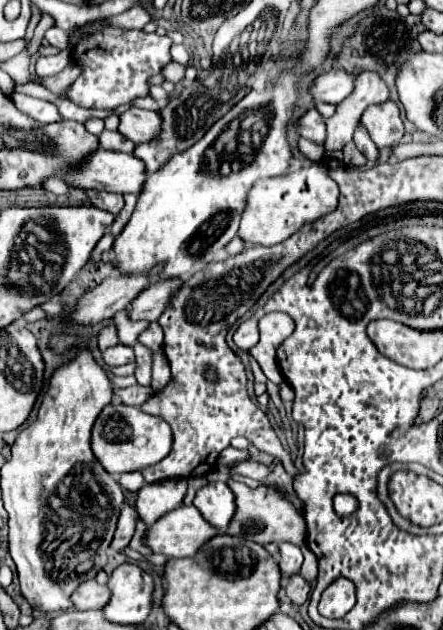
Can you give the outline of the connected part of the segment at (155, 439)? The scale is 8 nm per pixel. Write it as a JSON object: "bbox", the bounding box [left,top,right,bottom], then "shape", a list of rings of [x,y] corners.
{"bbox":[91,404,173,474],"shape":[[[109,404],[99,414],[93,426],[93,438],[91,438],[95,458],[103,464],[103,468],[109,474],[125,474],[125,472],[153,466],[169,454],[171,444],[173,444],[173,434],[169,424],[163,418],[125,404],[117,404],[117,406]]]}

